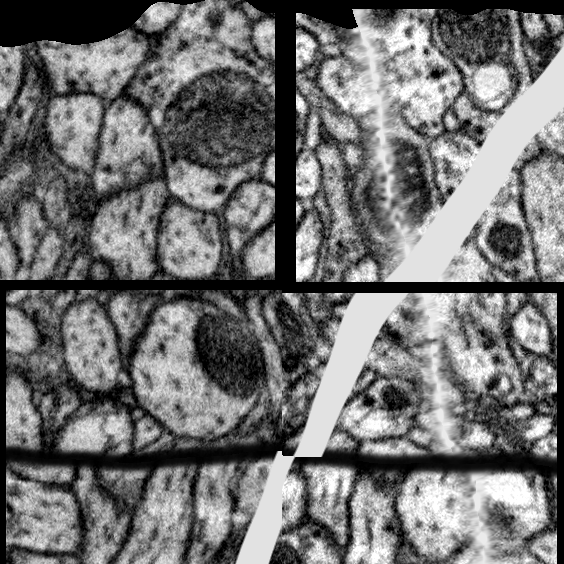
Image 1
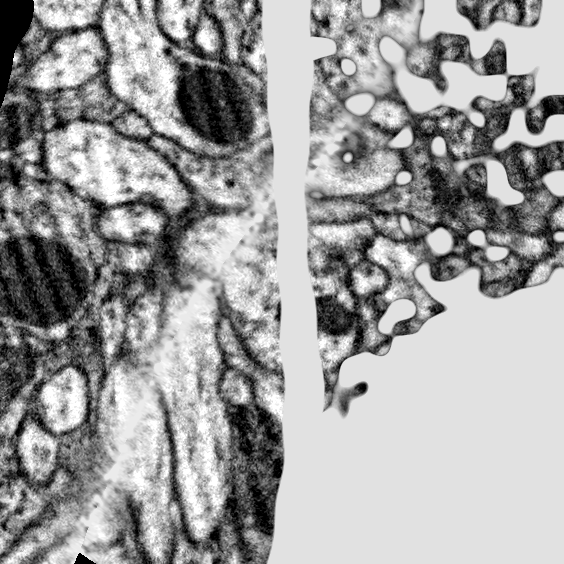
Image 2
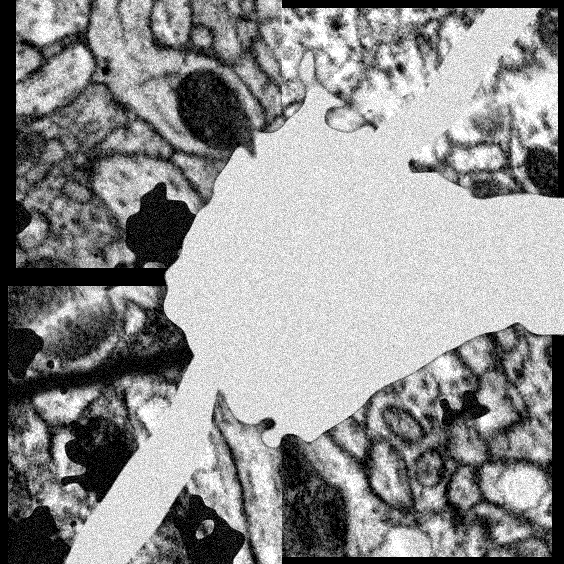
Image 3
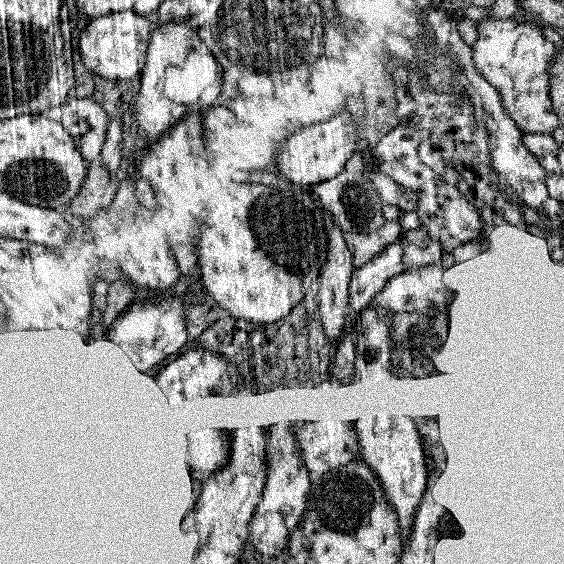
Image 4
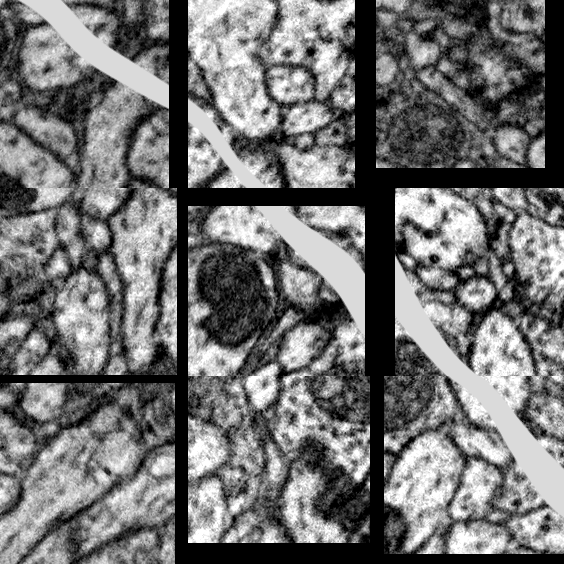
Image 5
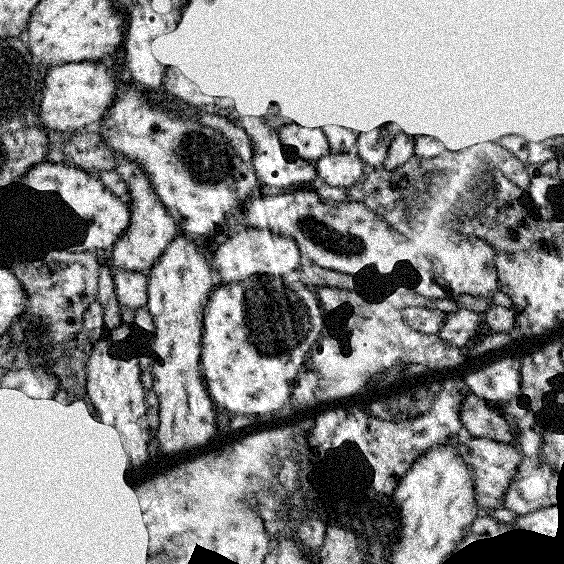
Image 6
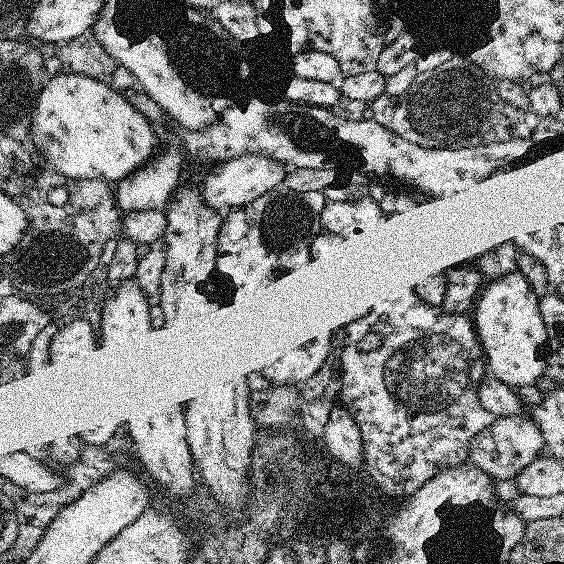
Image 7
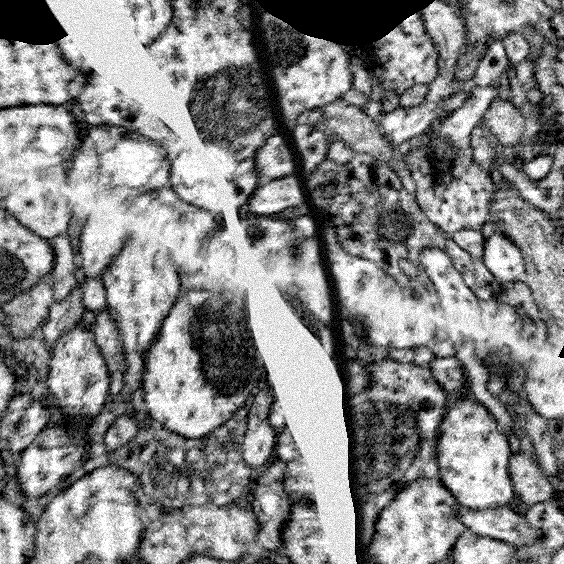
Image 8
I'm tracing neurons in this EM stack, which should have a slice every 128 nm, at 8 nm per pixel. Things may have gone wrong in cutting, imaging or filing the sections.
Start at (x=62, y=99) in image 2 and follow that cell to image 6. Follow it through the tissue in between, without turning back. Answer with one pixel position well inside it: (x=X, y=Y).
(x=88, y=151)

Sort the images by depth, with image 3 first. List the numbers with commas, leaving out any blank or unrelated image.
3, 2, 7, 6, 5, 8, 4, 1

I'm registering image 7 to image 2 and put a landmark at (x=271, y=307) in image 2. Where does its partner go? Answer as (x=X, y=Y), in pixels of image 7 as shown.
(x=259, y=276)

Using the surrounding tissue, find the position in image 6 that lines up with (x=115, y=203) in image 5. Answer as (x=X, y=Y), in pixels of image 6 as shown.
(x=150, y=241)

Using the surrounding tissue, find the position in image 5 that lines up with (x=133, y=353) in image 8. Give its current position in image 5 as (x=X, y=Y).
(x=138, y=273)

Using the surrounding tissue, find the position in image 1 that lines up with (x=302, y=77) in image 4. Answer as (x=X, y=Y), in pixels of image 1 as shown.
(x=254, y=165)

